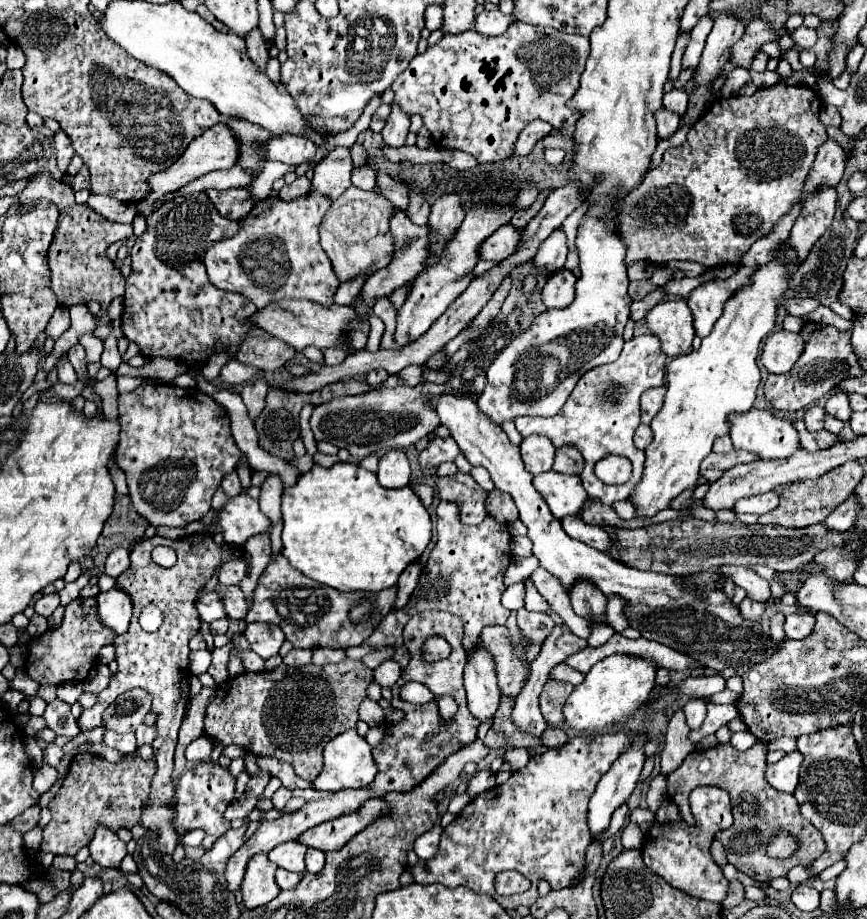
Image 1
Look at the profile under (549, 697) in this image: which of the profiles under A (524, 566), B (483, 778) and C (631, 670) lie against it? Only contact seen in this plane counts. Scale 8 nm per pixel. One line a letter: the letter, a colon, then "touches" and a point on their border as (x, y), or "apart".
A: apart
B: apart
C: touches (564, 704)

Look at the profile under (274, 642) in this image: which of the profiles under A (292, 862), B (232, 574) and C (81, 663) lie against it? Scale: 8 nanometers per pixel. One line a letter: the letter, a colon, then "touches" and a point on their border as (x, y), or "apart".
A: apart
B: apart
C: apart

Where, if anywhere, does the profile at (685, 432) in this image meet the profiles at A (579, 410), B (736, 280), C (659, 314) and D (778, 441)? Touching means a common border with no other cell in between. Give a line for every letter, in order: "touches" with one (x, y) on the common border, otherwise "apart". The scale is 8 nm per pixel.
A: touches (641, 473)
B: touches (727, 300)
C: touches (681, 354)
D: touches (733, 414)

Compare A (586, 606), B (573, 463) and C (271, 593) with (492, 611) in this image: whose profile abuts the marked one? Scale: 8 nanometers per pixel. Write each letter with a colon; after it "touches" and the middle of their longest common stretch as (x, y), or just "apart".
A: apart
B: apart
C: touches (371, 634)

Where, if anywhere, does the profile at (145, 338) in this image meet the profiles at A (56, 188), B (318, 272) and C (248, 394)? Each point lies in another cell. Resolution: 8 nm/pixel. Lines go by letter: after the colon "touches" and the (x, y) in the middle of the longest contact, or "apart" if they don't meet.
A: touches (124, 287)
B: touches (215, 284)
C: apart

